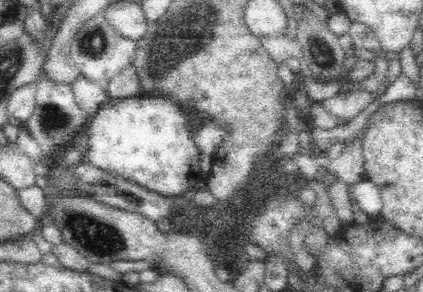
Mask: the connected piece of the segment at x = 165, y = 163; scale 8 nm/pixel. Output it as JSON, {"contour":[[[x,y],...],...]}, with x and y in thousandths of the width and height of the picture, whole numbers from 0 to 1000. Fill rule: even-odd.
{"contour":[[[317,329],[312,336],[270,336],[255,339],[222,390],[217,390],[208,425],[203,425],[201,473],[206,479],[206,517],[194,531],[194,548],[203,558],[232,572],[246,586],[260,586],[274,603],[293,606],[340,644],[355,647],[359,658],[383,661],[383,671],[421,671],[421,664],[435,664],[454,644],[463,644],[463,630],[480,627],[482,596],[473,589],[473,527],[475,521],[463,503],[463,490],[449,459],[444,455],[444,373],[430,363],[421,349],[411,349],[402,336],[388,329]]]}

